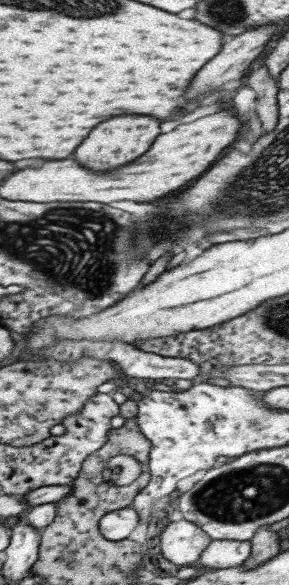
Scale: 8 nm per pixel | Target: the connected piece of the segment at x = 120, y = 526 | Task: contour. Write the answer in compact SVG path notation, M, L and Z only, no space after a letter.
M130 506L103 514L97 522L99 533L109 541L126 539L138 523L138 515Z

